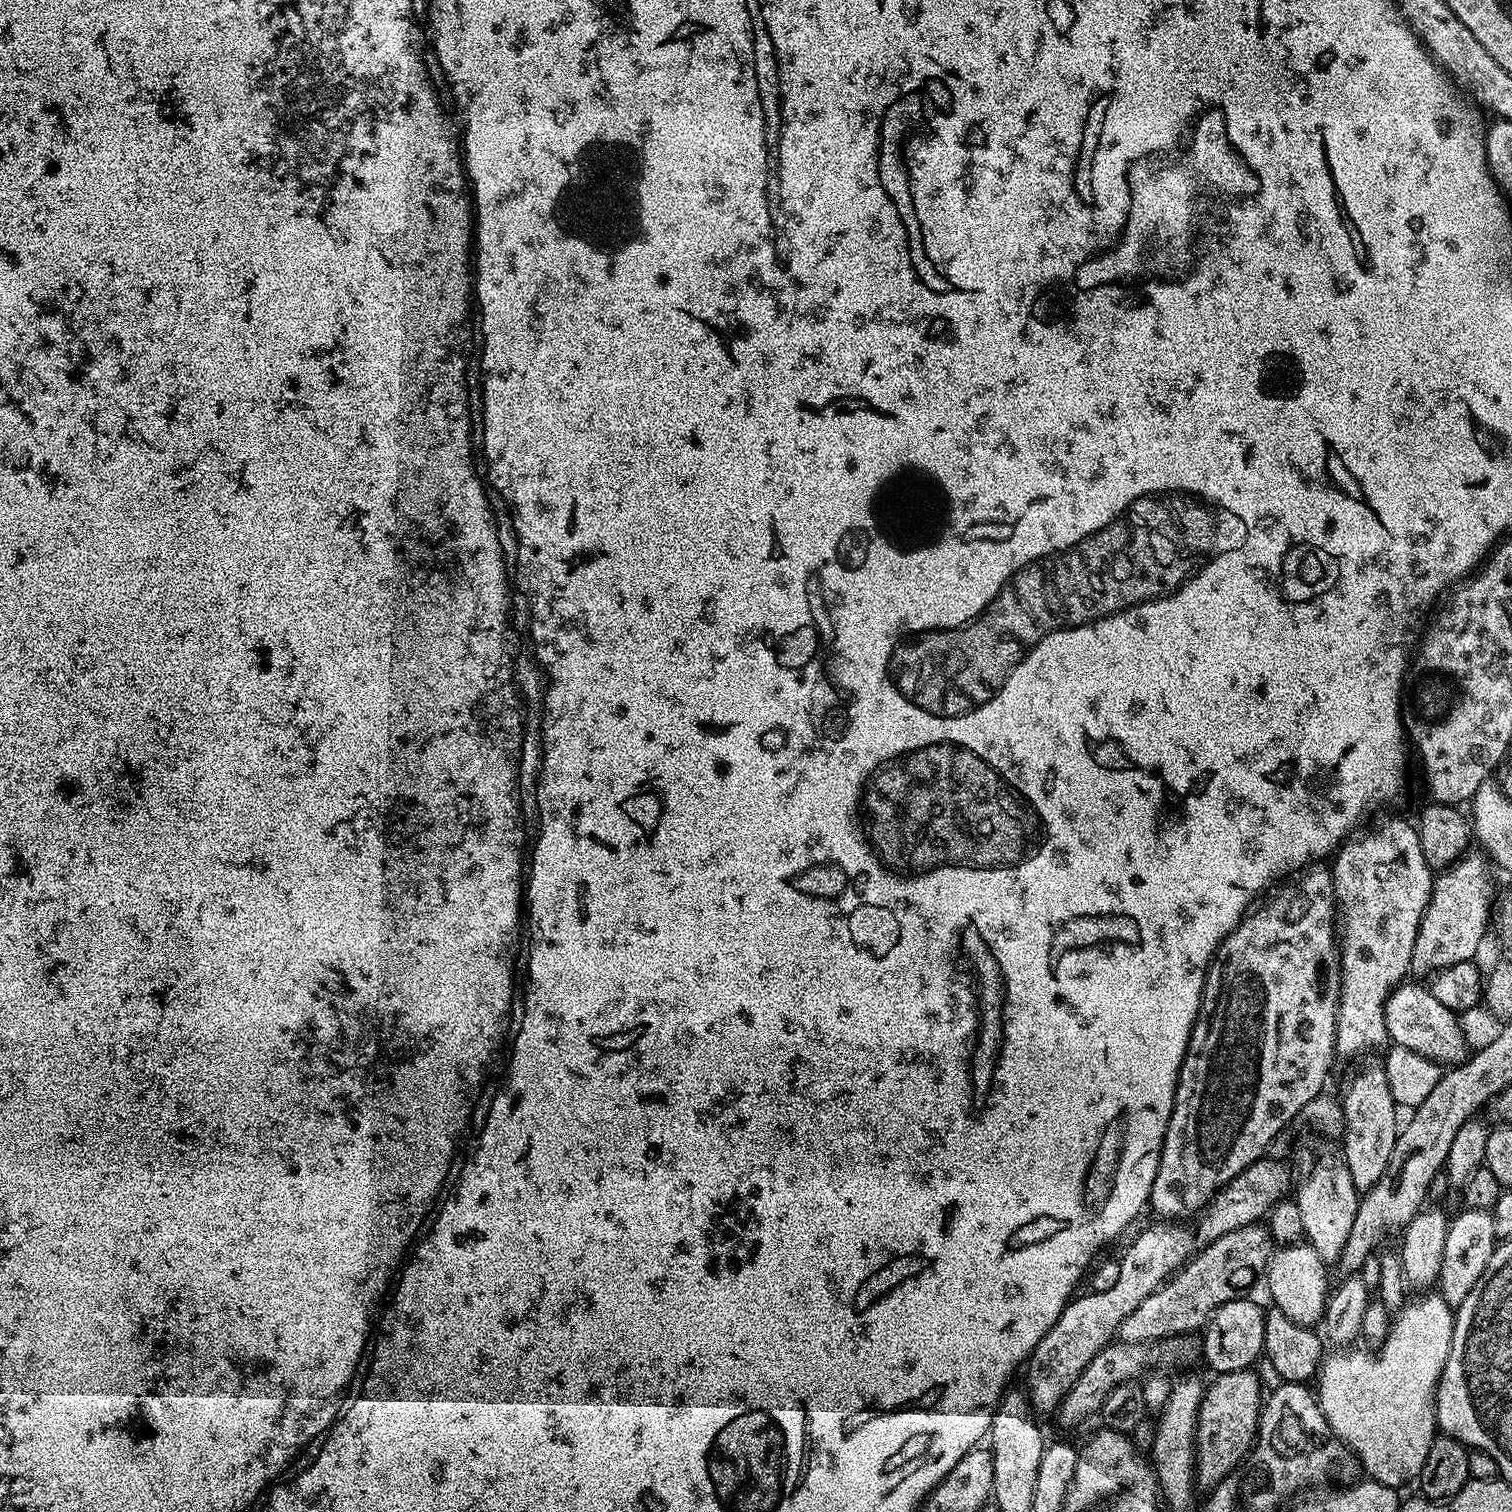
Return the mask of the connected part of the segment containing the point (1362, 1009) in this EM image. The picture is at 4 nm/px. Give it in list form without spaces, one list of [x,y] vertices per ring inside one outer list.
[[[1380,816],[1366,828],[1349,836],[1330,864],[1332,895],[1338,905],[1340,1008],[1336,1011],[1336,1050],[1341,1057],[1389,1043],[1384,1007],[1392,989],[1403,984],[1409,975],[1414,938],[1418,938],[1418,926],[1430,902],[1434,883],[1434,871],[1427,865],[1419,834],[1411,823],[1408,825],[1400,816]]]

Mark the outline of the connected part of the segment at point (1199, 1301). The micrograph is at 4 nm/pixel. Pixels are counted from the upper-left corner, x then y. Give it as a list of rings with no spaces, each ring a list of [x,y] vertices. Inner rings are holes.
[[[1263,1223],[1222,1234],[1222,1238],[1201,1248],[1175,1276],[1165,1280],[1150,1298],[1142,1298],[1142,1302],[1122,1318],[1119,1339],[1126,1344],[1151,1345],[1174,1336],[1199,1333],[1209,1316],[1226,1306],[1226,1302],[1234,1302],[1251,1293],[1248,1291],[1255,1286],[1256,1279],[1267,1273],[1273,1251],[1272,1235]]]

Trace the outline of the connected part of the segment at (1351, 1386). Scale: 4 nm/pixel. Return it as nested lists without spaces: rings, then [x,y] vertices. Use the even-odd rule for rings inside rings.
[[[1420,1294],[1417,1300],[1408,1300],[1404,1308],[1401,1309],[1399,1315],[1391,1321],[1388,1336],[1384,1339],[1384,1343],[1379,1345],[1375,1350],[1369,1350],[1367,1347],[1357,1346],[1349,1347],[1347,1350],[1336,1350],[1333,1354],[1325,1355],[1318,1373],[1318,1381],[1320,1380],[1320,1388],[1318,1387],[1318,1399],[1320,1401],[1320,1409],[1326,1418],[1326,1422],[1330,1426],[1330,1430],[1339,1440],[1341,1440],[1350,1451],[1355,1452],[1357,1458],[1360,1459],[1360,1467],[1371,1479],[1376,1480],[1379,1484],[1385,1484],[1391,1488],[1399,1489],[1400,1484],[1408,1484],[1417,1479],[1422,1470],[1422,1466],[1426,1462],[1426,1454],[1430,1454],[1430,1446],[1432,1439],[1438,1434],[1438,1425],[1436,1422],[1436,1387],[1440,1381],[1442,1370],[1448,1361],[1448,1355],[1452,1349],[1452,1326],[1454,1323],[1454,1310],[1447,1304],[1444,1297],[1439,1294]],[[1360,1408],[1384,1408],[1377,1416],[1372,1416],[1369,1420],[1364,1420],[1360,1424]]]

